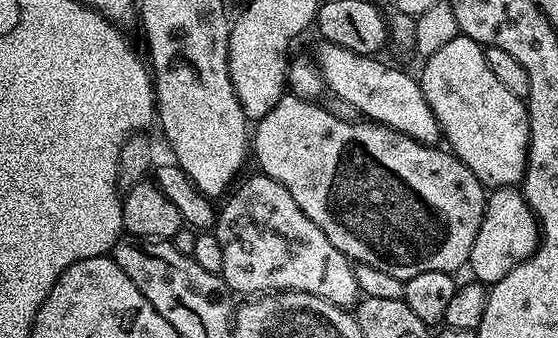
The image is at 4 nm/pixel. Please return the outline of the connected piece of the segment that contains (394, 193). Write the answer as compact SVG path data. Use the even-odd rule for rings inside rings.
M285 93L274 107L255 124L250 147L254 152L254 157L256 153L256 159L260 162L259 170L283 185L290 193L290 197L294 197L294 201L298 201L298 209L302 209L302 213L306 213L306 217L310 217L310 221L314 221L314 225L318 225L318 229L322 229L322 233L326 233L326 237L330 237L332 244L343 255L348 256L357 264L373 267L382 273L403 280L418 277L418 273L430 273L431 271L456 273L460 266L463 268L467 264L470 249L474 245L474 237L478 237L478 225L482 225L486 188L483 183L478 181L478 177L474 177L474 173L470 173L470 169L462 160L457 159L447 150L444 150L445 152L436 151L440 149L414 141L410 136L403 135L401 131L395 131L371 121L354 123L338 121L337 118L324 111L319 102L300 99L291 93ZM420 163L428 163L428 167L432 167L432 171L436 171L436 175L432 175L432 179L436 179L436 183L432 183L432 211L428 211L428 195L420 195Z

